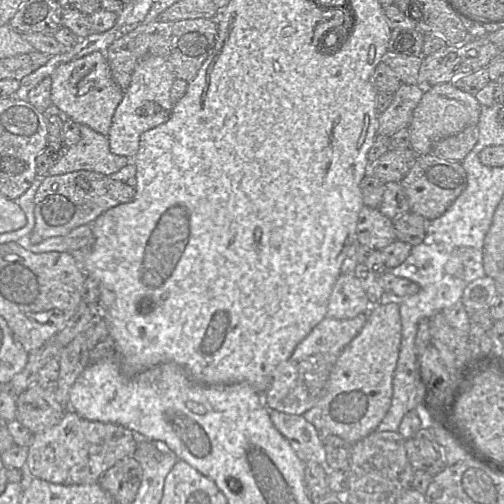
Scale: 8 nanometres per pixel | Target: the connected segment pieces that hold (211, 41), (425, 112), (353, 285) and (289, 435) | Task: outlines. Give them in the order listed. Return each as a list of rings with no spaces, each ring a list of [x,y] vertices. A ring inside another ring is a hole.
[[[195,18],[179,21],[153,21],[143,24],[114,41],[105,51],[113,80],[126,91],[138,61],[147,55],[156,55],[169,62],[176,78],[190,82],[213,51],[218,34],[215,19]]]
[[[451,82],[434,86],[424,87],[423,96],[413,112],[411,122],[408,126],[410,134],[410,148],[417,156],[431,153],[433,145],[439,140],[453,136],[469,126],[477,125],[482,106],[475,95],[456,88]]]
[[[340,274],[329,296],[326,317],[352,319],[370,309],[371,303],[354,274]]]
[[[269,410],[269,417],[276,429],[287,439],[298,458],[305,462],[325,465],[326,452],[322,434],[302,415],[290,415]]]

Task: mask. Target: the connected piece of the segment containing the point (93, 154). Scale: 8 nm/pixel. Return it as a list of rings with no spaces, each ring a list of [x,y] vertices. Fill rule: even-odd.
[[[82,125],[79,142],[70,148],[65,148],[63,156],[48,170],[47,176],[81,170],[111,176],[131,162],[133,159],[111,152],[108,136]]]

